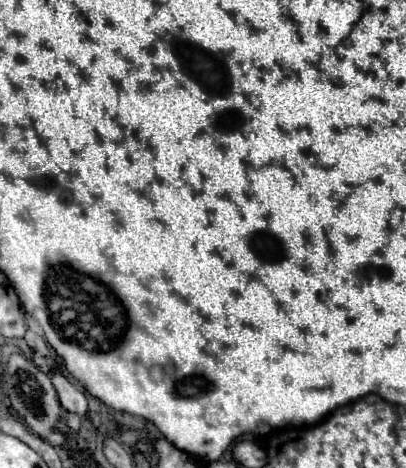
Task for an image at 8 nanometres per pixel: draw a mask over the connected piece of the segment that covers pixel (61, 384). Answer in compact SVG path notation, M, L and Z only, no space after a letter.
M56 367L48 369L48 373L50 373L52 383L54 383L56 391L58 391L62 407L66 411L70 411L70 413L76 413L76 415L88 415L88 401L86 401L84 391L74 387L62 373L56 371Z

